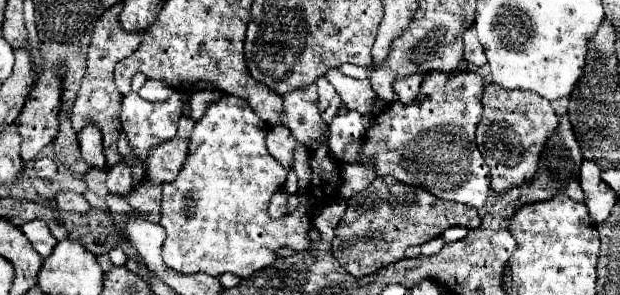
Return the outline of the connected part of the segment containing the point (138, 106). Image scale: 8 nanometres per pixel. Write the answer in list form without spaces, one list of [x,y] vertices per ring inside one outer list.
[[[129,92],[123,98],[121,124],[133,156],[141,162],[147,160],[151,150],[151,116],[163,116],[163,102],[149,104],[137,92]]]

